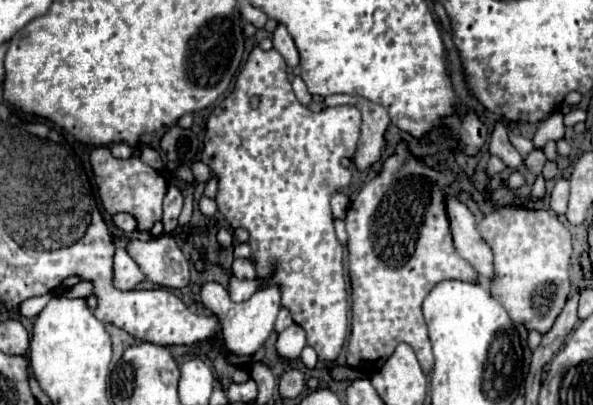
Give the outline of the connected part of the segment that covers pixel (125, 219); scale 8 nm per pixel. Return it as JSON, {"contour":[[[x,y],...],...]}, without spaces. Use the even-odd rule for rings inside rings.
{"contour":[[[114,214],[112,220],[114,220],[114,224],[116,224],[118,228],[122,228],[124,232],[134,232],[134,230],[138,228],[136,218],[130,216],[130,214]]]}

